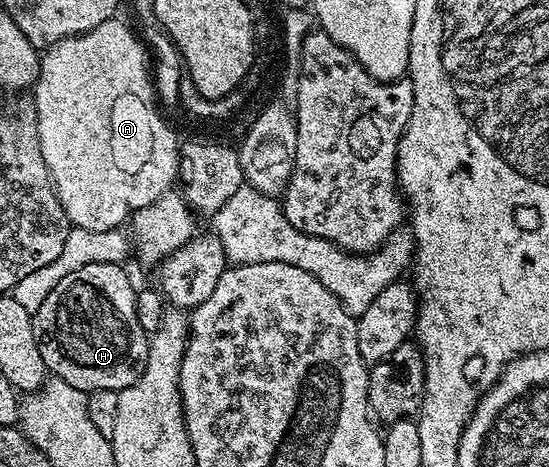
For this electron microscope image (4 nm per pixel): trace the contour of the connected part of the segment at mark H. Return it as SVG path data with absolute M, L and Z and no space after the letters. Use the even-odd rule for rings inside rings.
M85 263L85 267L77 267L77 271L69 271L49 295L41 303L41 307L34 310L32 323L33 335L35 336L37 347L40 348L41 358L44 359L44 366L48 374L54 375L58 380L69 383L69 387L77 387L84 391L93 389L128 389L135 380L143 374L143 369L147 366L147 347L149 344L148 330L143 330L143 325L139 322L139 313L135 310L135 289L131 286L131 281L122 273L122 268L113 263Z

